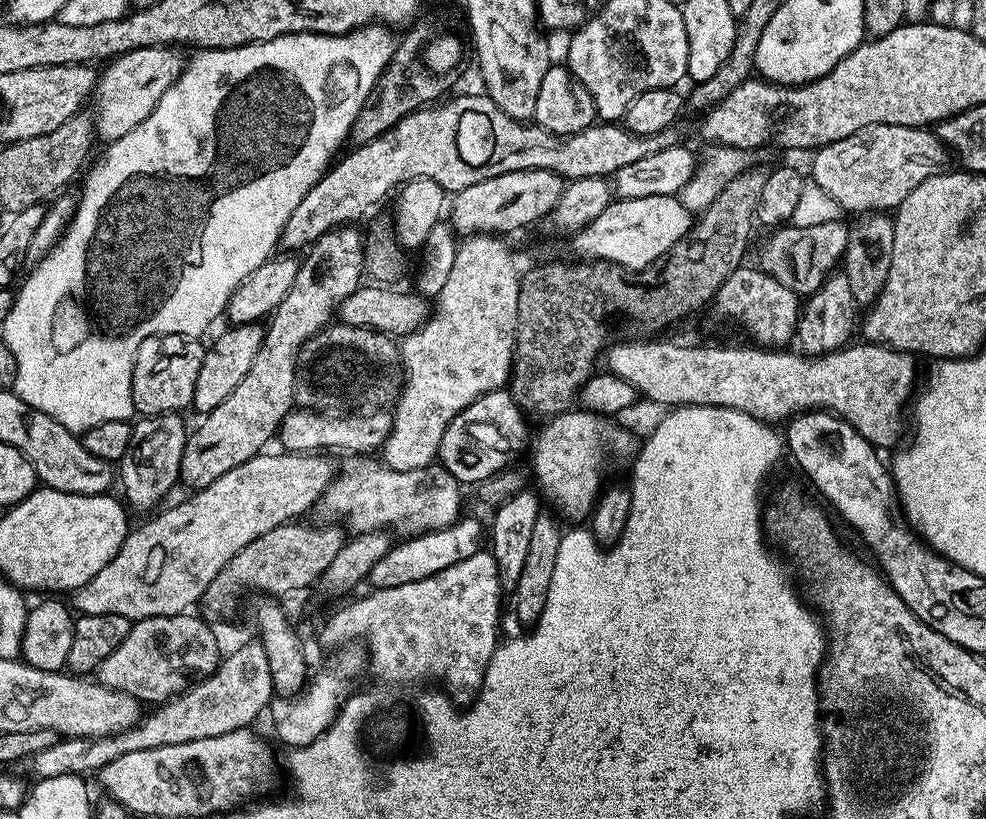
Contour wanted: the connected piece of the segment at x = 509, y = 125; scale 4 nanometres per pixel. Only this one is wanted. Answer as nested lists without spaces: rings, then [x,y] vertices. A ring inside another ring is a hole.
[[[487,94],[479,95],[460,96],[457,100],[448,98],[427,108],[419,108],[417,112],[403,116],[391,130],[383,132],[378,139],[353,147],[349,156],[341,155],[309,190],[306,198],[302,198],[298,206],[294,206],[290,218],[286,218],[279,247],[304,250],[315,240],[322,238],[322,234],[353,222],[360,222],[356,220],[362,219],[375,204],[382,203],[388,195],[391,197],[410,180],[433,180],[444,188],[445,193],[455,194],[466,190],[466,186],[474,186],[474,182],[486,182],[486,178],[498,178],[498,174],[510,174],[518,170],[550,170],[568,182],[599,176],[612,178],[618,170],[622,170],[622,166],[630,166],[641,158],[650,158],[650,154],[670,150],[681,143],[679,123],[666,126],[666,130],[658,130],[658,134],[639,136],[624,127],[623,123],[597,122],[586,130],[578,130],[578,134],[559,136],[546,130],[541,124],[510,118],[510,114],[503,112]]]

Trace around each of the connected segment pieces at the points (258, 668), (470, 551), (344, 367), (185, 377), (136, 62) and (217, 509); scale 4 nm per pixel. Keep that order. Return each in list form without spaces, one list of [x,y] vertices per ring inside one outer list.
[[[259,639],[240,645],[221,659],[219,666],[209,676],[201,677],[192,688],[187,687],[179,696],[157,705],[139,723],[114,735],[97,737],[65,737],[54,746],[39,751],[30,758],[35,779],[57,777],[74,773],[87,775],[98,772],[106,763],[136,750],[153,749],[154,746],[176,745],[178,742],[197,741],[217,737],[232,730],[254,724],[254,720],[269,707],[274,698],[273,679],[265,654],[265,646]]]
[[[467,516],[455,520],[442,530],[424,532],[421,536],[410,536],[393,543],[392,548],[386,550],[386,554],[382,554],[382,558],[378,558],[378,562],[370,570],[367,583],[372,584],[373,589],[406,586],[406,582],[430,578],[438,574],[438,570],[446,570],[446,566],[454,566],[454,562],[466,562],[466,558],[478,554],[486,544],[486,528],[474,517]]]
[[[333,322],[324,328],[317,336],[311,336],[298,353],[298,375],[296,378],[295,403],[302,408],[313,410],[336,410],[339,404],[352,404],[348,406],[388,406],[400,395],[402,387],[402,369],[400,367],[400,350],[397,341],[389,333],[377,332],[375,328],[359,328],[343,322]]]
[[[192,334],[175,336],[151,336],[138,346],[132,379],[132,401],[141,417],[161,416],[167,412],[183,413],[194,398],[194,382],[198,382],[198,370],[202,370],[205,345],[199,344]]]
[[[165,46],[162,48],[139,48],[130,50],[126,54],[117,56],[115,60],[107,65],[105,72],[99,73],[94,93],[94,104],[96,100],[96,112],[94,111],[94,132],[104,142],[111,142],[130,134],[134,126],[138,126],[158,106],[162,94],[170,90],[173,82],[180,77],[186,63],[185,57],[180,57],[175,47]]]
[[[281,451],[280,456],[268,455],[255,456],[242,462],[242,466],[234,466],[234,470],[226,470],[222,478],[188,494],[192,496],[186,497],[181,504],[165,507],[149,515],[145,524],[137,528],[135,525],[122,542],[122,550],[118,550],[118,554],[114,554],[114,558],[110,558],[110,562],[90,578],[90,582],[86,582],[86,586],[71,593],[71,607],[82,616],[118,614],[135,622],[159,616],[177,616],[179,612],[188,612],[191,604],[199,605],[218,570],[222,570],[238,550],[250,546],[254,538],[262,538],[266,530],[274,530],[274,526],[295,521],[303,517],[300,516],[303,512],[315,509],[321,496],[332,485],[334,471],[331,462],[324,457],[327,455],[285,451]]]

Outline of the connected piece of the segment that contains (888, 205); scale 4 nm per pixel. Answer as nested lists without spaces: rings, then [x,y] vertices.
[[[875,124],[850,134],[850,138],[815,149],[810,180],[840,204],[845,213],[895,210],[914,186],[945,171],[944,153],[943,141],[927,127]]]

